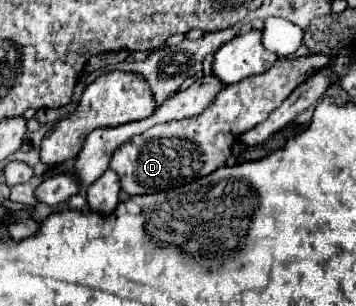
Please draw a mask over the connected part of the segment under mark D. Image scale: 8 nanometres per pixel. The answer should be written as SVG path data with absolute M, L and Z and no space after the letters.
M305 55L293 59L279 57L269 71L227 85L219 93L217 101L201 115L155 125L123 143L119 149L115 149L111 159L111 169L121 177L121 189L127 195L169 191L217 171L225 165L239 135L265 121L267 115L275 111L297 85L307 81L325 65L329 65L329 57L325 55Z

